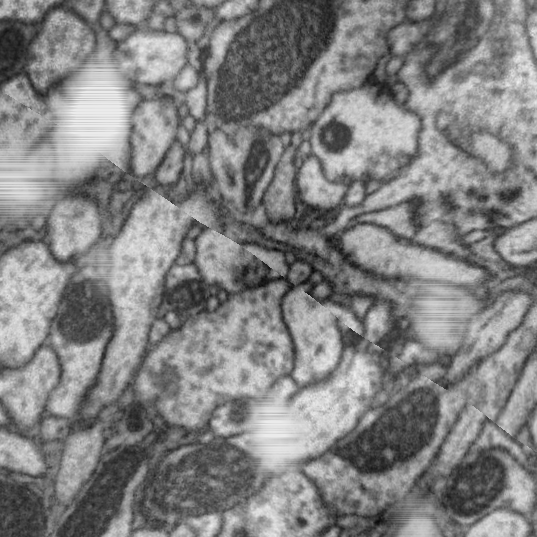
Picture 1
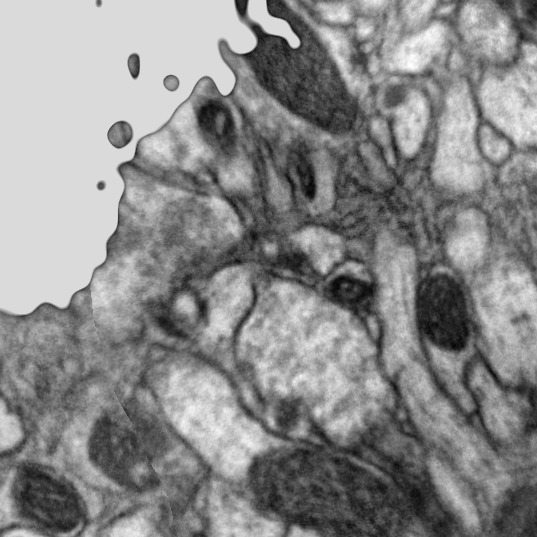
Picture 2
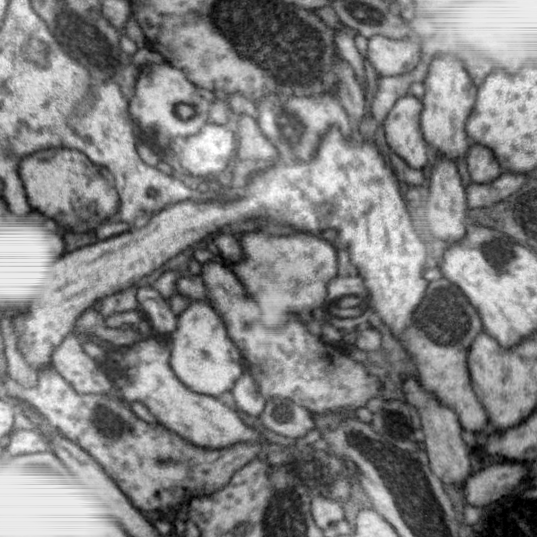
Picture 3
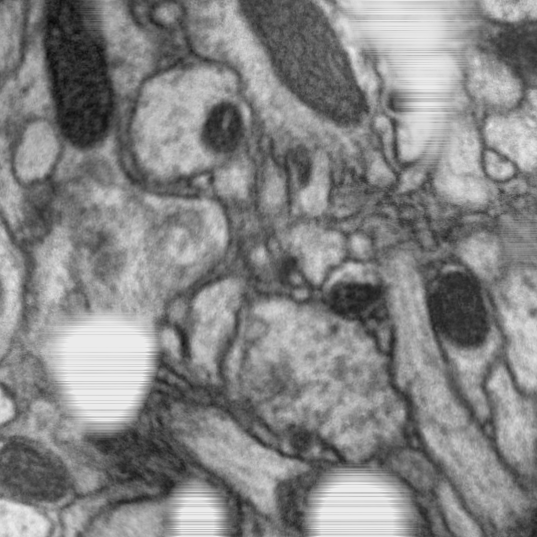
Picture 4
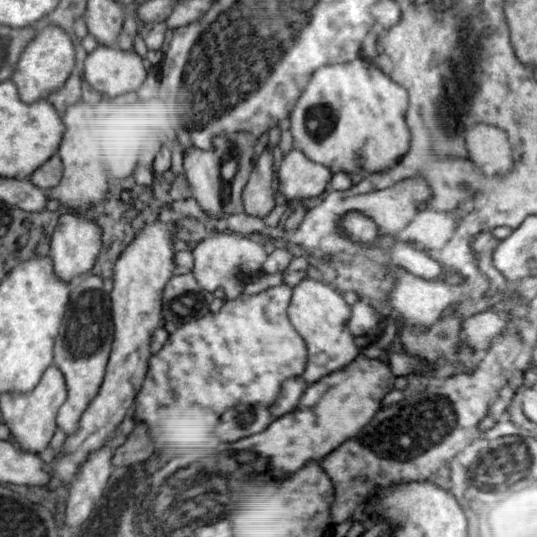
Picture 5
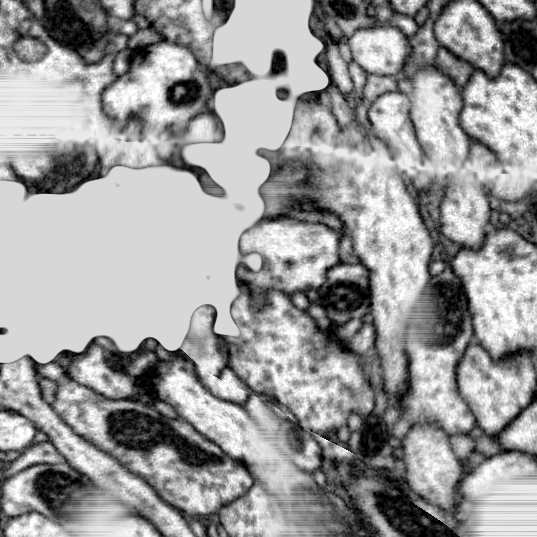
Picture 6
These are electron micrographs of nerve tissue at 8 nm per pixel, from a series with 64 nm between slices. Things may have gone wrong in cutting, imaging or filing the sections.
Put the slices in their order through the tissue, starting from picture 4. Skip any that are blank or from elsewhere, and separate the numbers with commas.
4, 2, 5, 1, 6, 3

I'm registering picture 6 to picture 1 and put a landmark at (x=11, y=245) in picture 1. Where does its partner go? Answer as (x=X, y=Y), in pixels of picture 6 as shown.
(x=529, y=242)

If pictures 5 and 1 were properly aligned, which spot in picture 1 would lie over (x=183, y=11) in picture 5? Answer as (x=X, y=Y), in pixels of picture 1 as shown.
(x=224, y=5)

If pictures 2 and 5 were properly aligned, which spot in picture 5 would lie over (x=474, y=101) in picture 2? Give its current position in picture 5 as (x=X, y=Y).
(x=62, y=136)

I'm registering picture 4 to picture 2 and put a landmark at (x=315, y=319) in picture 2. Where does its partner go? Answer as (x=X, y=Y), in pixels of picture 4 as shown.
(x=311, y=339)

